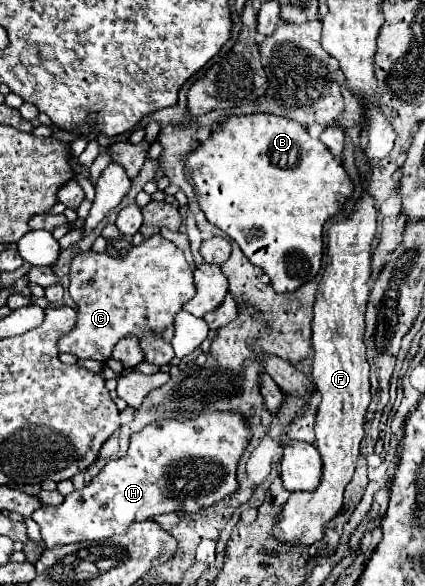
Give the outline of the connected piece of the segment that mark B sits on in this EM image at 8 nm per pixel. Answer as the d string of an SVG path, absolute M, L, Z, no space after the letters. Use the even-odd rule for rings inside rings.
M273 114L229 116L221 130L187 156L185 170L205 218L239 244L249 262L271 278L279 294L295 292L317 276L323 258L323 226L353 194L351 178L325 144L311 138L301 124Z

